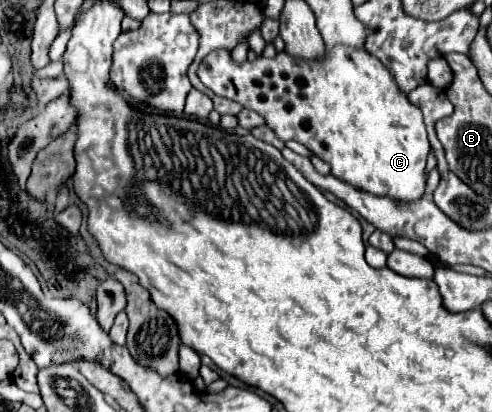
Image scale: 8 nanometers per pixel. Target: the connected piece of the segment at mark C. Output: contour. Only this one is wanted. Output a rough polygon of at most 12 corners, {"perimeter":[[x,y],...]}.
{"perimeter":[[366,49],[278,51],[200,81],[332,175],[424,197],[422,111]]}

